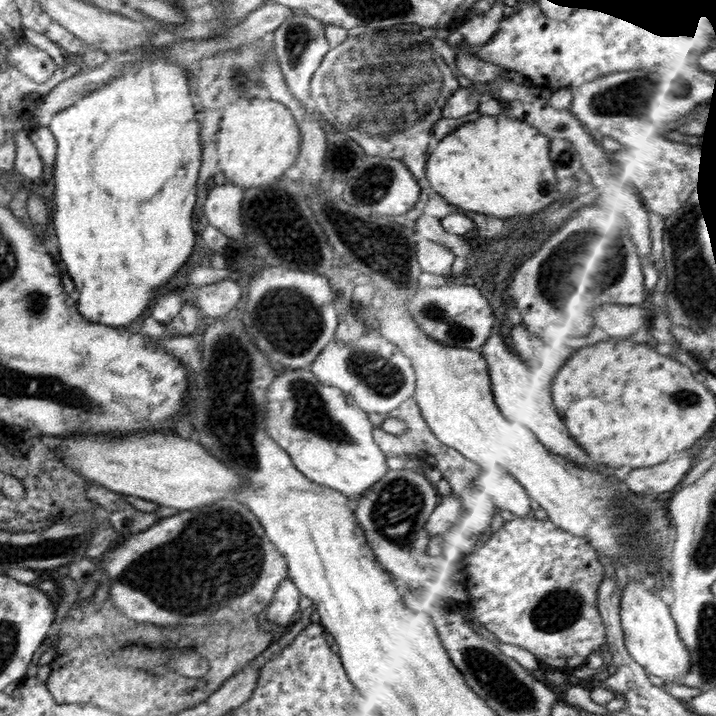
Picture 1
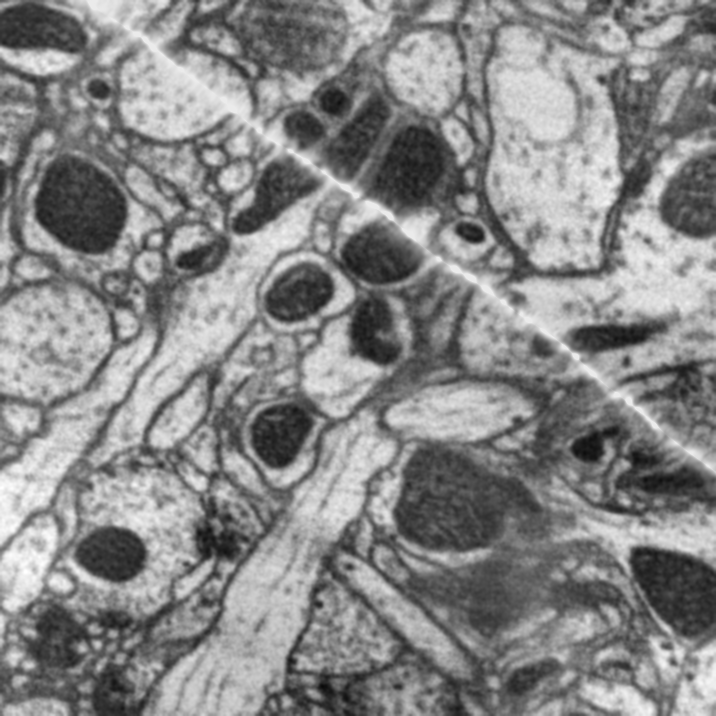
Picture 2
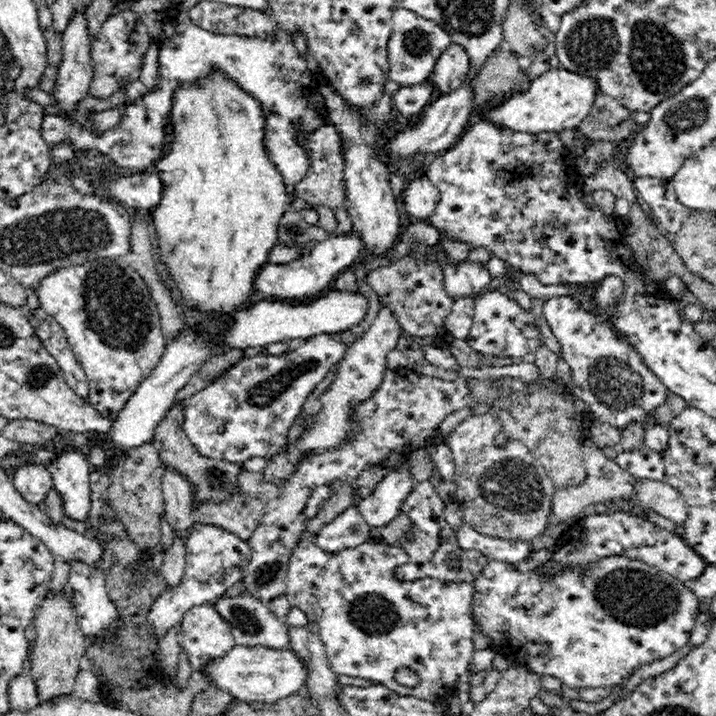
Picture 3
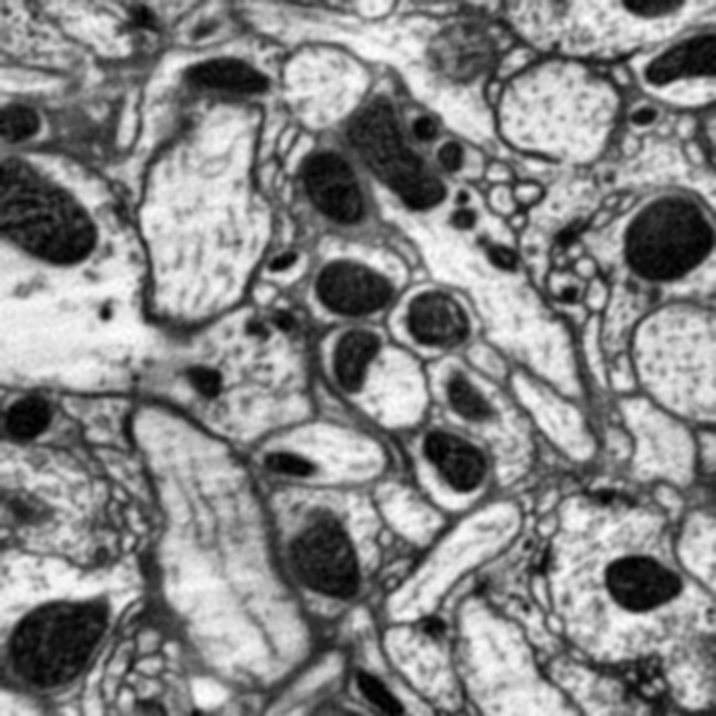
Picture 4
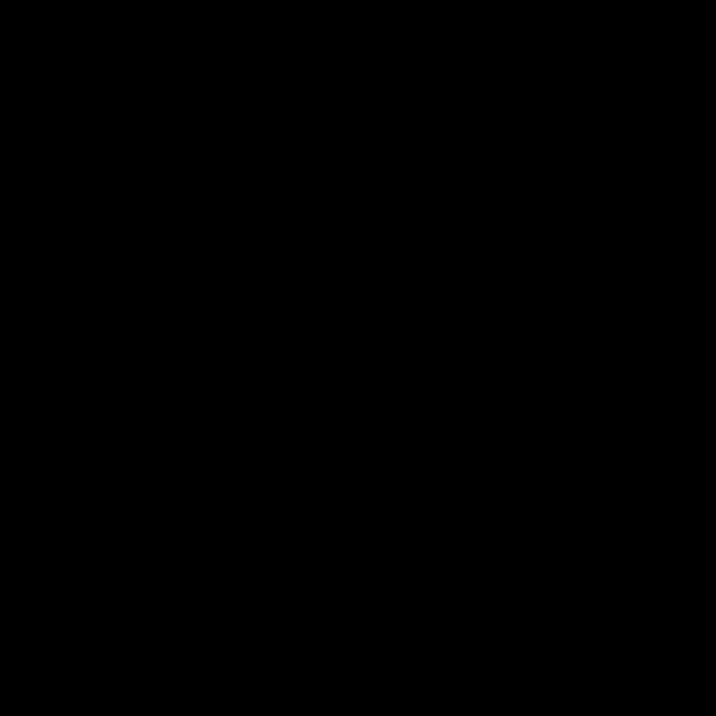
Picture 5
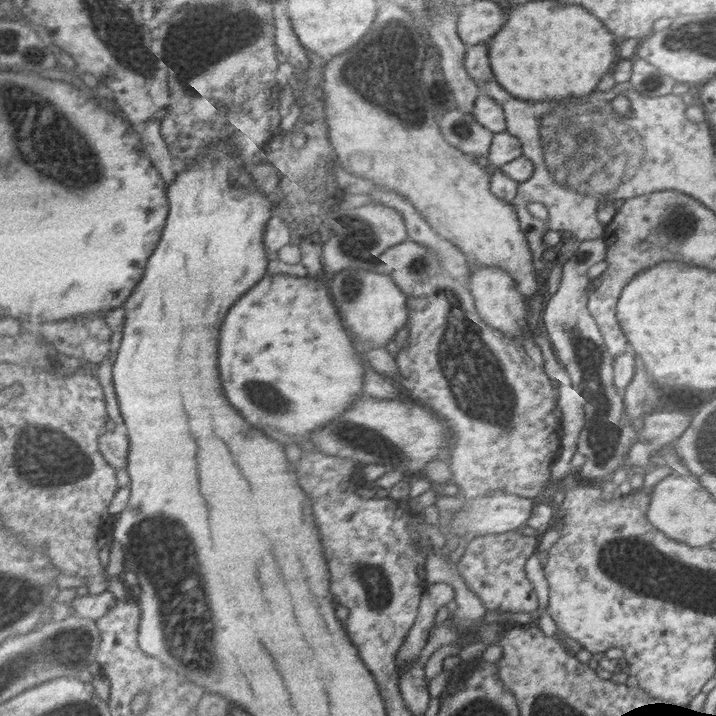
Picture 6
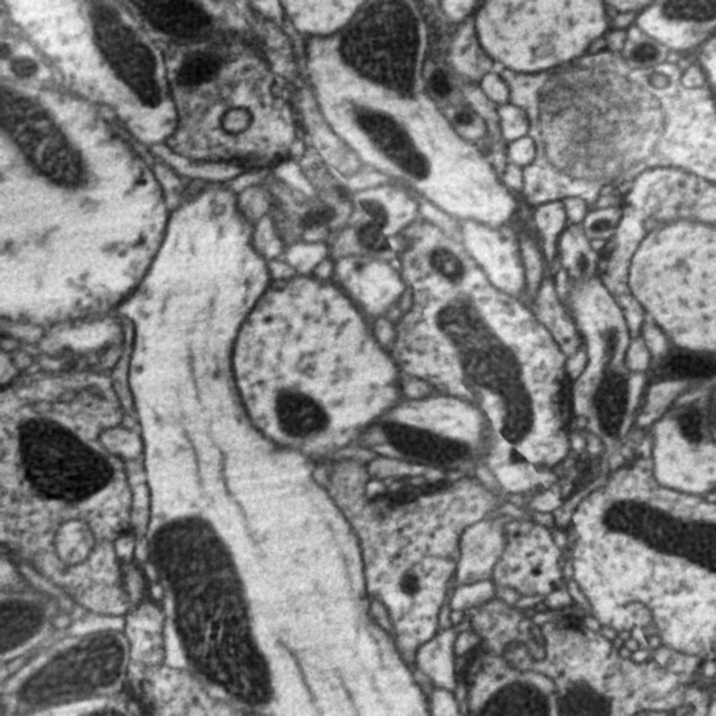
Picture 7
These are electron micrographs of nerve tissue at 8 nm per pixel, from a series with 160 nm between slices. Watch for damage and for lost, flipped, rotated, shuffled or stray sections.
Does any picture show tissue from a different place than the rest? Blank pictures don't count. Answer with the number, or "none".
3

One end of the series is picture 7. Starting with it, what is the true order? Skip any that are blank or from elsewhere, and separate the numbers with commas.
7, 6, 4, 2, 1

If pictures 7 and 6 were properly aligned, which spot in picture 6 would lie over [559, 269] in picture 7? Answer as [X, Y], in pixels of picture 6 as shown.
[548, 294]

